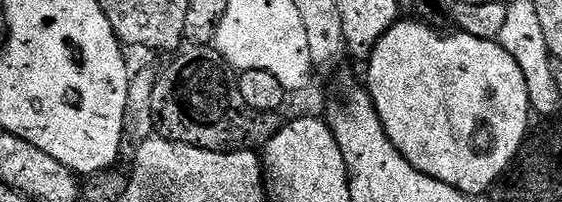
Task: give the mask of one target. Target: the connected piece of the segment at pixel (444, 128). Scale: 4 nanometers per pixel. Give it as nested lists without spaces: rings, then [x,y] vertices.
[[[405,19],[385,32],[365,60],[365,90],[377,109],[377,117],[381,117],[389,141],[393,141],[397,153],[413,169],[434,179],[459,181],[455,179],[506,176],[515,156],[525,146],[523,138],[533,118],[525,76],[517,61],[496,40],[473,37],[461,30],[456,30],[455,35],[442,35],[444,32],[430,23]]]

